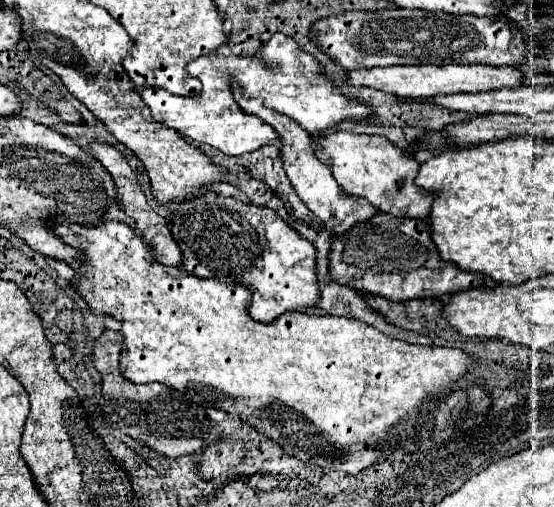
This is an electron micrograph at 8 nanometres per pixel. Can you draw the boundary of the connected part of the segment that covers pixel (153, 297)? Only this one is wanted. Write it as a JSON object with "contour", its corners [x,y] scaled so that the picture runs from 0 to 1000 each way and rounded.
{"contour":[[[110,434],[96,438],[92,454],[121,485],[150,497],[150,513],[132,525],[143,552],[128,556],[128,564],[157,596],[161,611],[168,619],[204,623],[218,635],[222,682],[215,714],[218,738],[229,750],[244,757],[291,753],[323,769],[352,797],[395,805],[482,852],[518,895],[547,911],[569,911],[583,931],[623,927],[630,935],[648,935],[662,927],[662,919],[702,911],[709,884],[749,888],[753,872],[695,868],[702,864],[706,840],[767,817],[774,785],[803,777],[854,714],[854,706],[832,690],[735,679],[684,659],[673,643],[637,627],[518,615],[486,639],[460,635],[446,619],[449,572],[442,564],[403,560],[384,548],[359,548],[334,533],[294,525],[226,438],[190,438],[164,450]]]}

